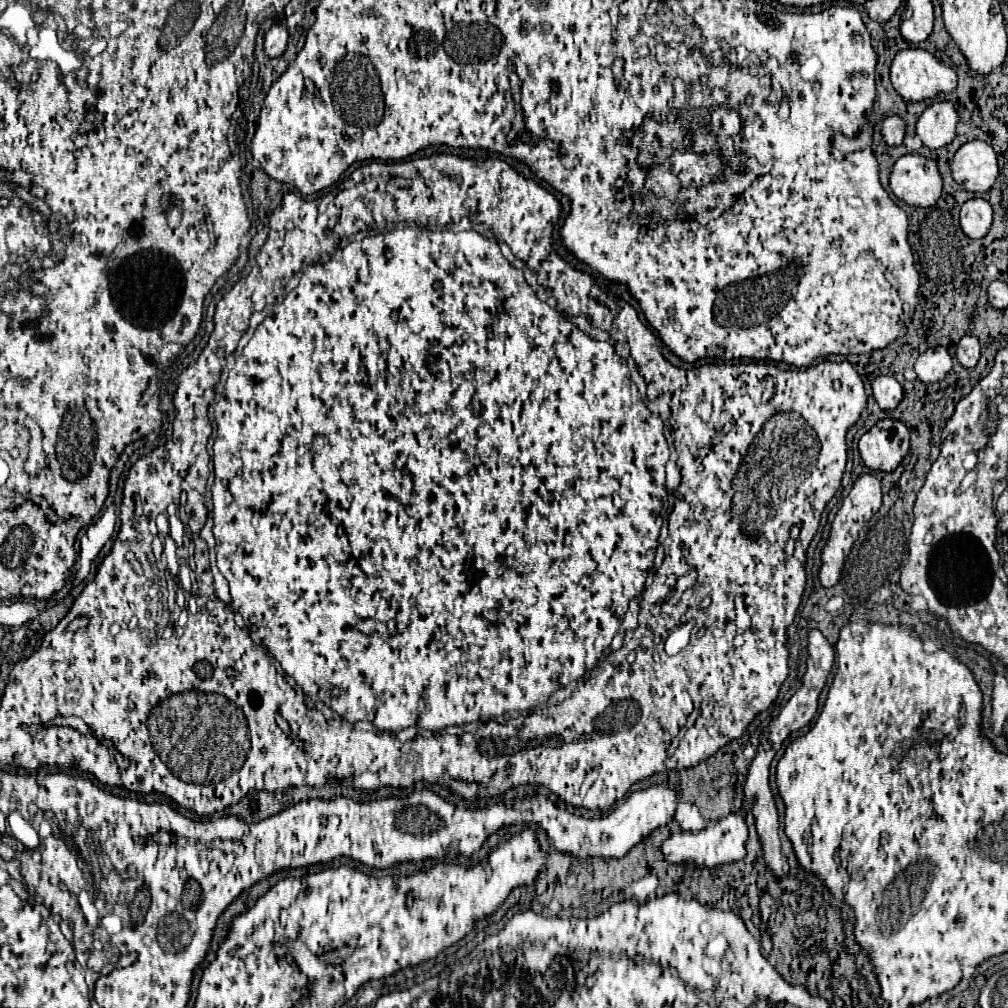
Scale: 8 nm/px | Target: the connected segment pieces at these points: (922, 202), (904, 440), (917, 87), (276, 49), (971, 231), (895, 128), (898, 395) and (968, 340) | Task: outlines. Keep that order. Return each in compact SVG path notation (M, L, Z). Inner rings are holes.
M906 154L896 160L890 174L894 196L910 206L932 206L942 194L942 176L932 158Z
M884 418L860 438L858 448L868 468L894 472L910 450L910 432L900 420Z
M922 48L900 50L892 60L890 80L892 80L892 86L896 88L896 92L906 102L930 100L936 94L948 94L948 92L956 90L956 72L950 66L946 66L944 62L940 62L934 54L930 54L928 50L922 50Z
M282 24L272 26L264 36L264 52L270 58L280 58L286 50L286 44L288 44L288 30Z
M972 198L962 204L960 226L970 238L984 238L992 226L992 206L984 198Z
M888 116L882 124L882 138L888 146L900 146L906 136L906 124L900 116Z
M878 376L872 382L872 394L874 394L874 400L878 402L878 406L888 412L898 406L898 402L904 396L904 390L894 376Z
M964 336L958 342L958 350L956 350L956 358L960 360L960 364L964 368L974 368L980 360L980 344L978 338L974 336Z

